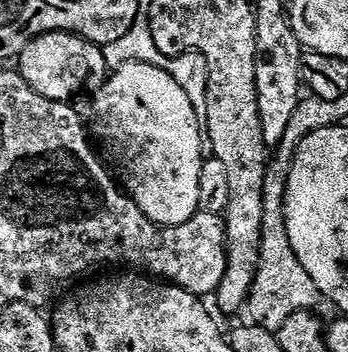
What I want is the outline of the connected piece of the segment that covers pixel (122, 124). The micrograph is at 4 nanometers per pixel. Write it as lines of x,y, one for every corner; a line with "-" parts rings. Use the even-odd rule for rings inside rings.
125,63
109,74
107,83
95,92
94,99
100,135
109,143
108,151
120,170
119,182
128,198
133,199
138,209
142,209
142,213
160,227
177,227
193,219
200,210
198,181
206,158
206,147
202,142
201,116
194,113
190,97
186,97
182,85
178,85
170,73
149,63

